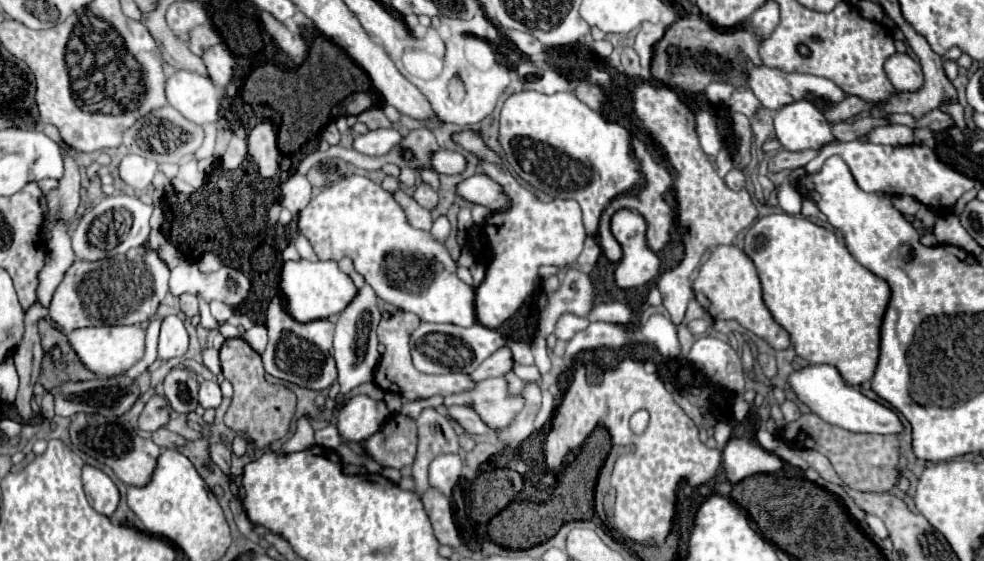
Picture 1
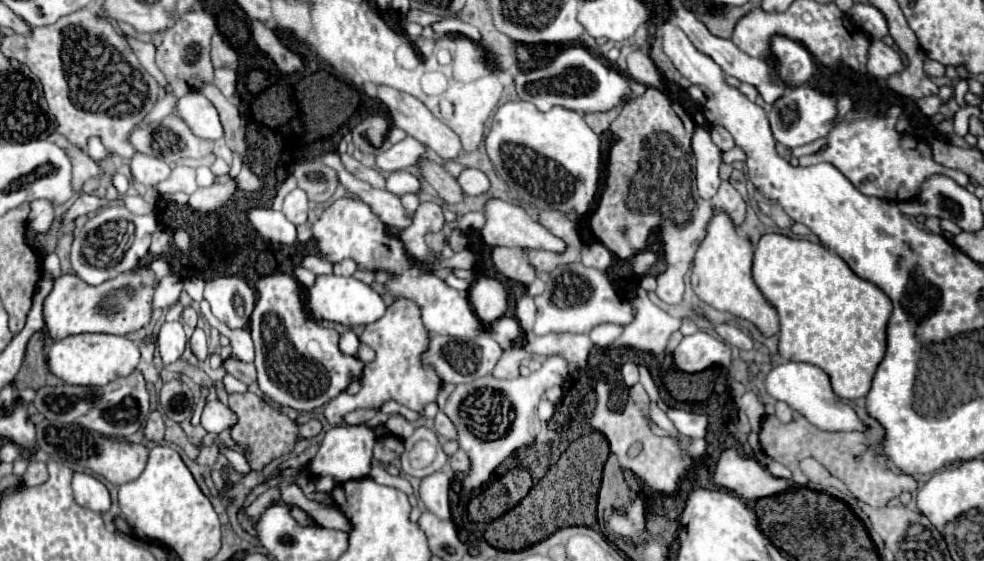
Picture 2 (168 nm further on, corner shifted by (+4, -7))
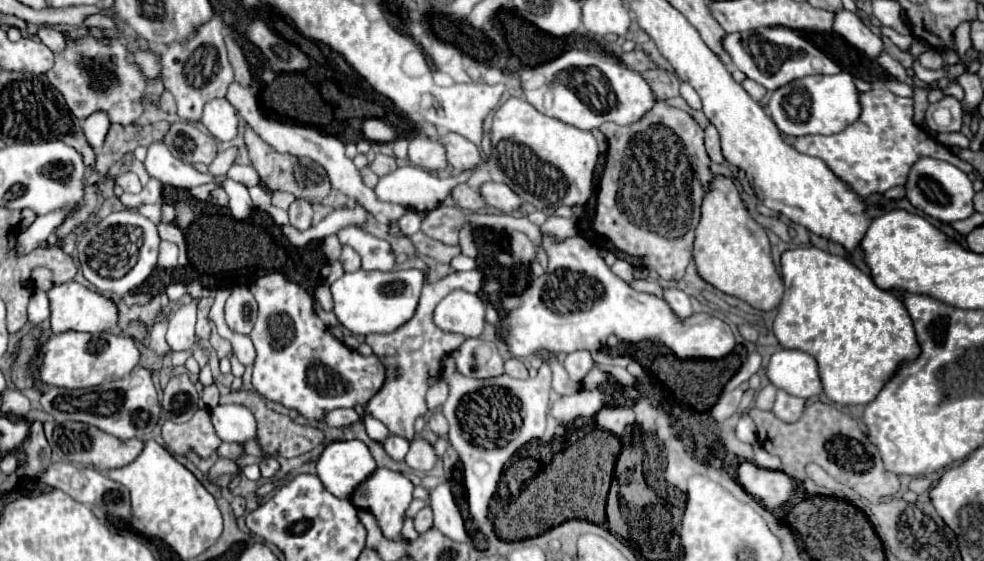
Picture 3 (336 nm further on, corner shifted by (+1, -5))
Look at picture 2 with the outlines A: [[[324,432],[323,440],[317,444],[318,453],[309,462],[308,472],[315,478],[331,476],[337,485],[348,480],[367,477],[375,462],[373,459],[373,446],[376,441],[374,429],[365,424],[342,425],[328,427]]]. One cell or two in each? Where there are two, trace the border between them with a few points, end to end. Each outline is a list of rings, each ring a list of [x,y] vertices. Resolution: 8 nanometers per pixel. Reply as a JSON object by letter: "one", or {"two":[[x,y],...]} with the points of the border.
{"A":"one"}

